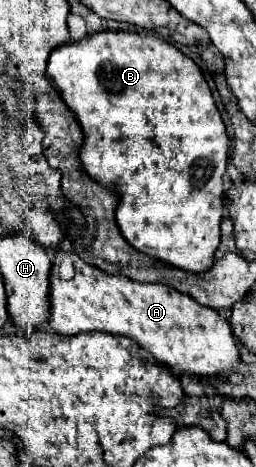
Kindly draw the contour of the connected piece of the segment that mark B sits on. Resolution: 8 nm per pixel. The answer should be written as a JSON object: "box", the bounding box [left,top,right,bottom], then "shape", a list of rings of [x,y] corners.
{"box":[45,31,231,273],"shape":[[[107,31],[107,33],[95,33],[85,37],[83,41],[73,41],[67,45],[57,47],[49,61],[47,61],[47,71],[45,77],[53,83],[53,87],[57,87],[61,99],[65,101],[65,105],[75,113],[81,131],[83,131],[83,145],[79,149],[79,157],[81,157],[81,165],[85,169],[85,173],[93,179],[99,181],[101,185],[113,189],[119,195],[119,205],[115,211],[117,217],[117,225],[123,233],[123,237],[141,253],[151,255],[153,259],[161,259],[173,267],[181,267],[185,271],[193,271],[193,273],[201,273],[213,267],[215,263],[215,251],[221,243],[221,219],[225,215],[223,211],[223,175],[227,171],[229,165],[229,155],[231,155],[231,139],[227,135],[225,123],[221,119],[221,113],[215,105],[215,99],[211,95],[211,89],[201,73],[201,69],[187,57],[183,55],[179,49],[175,49],[173,45],[165,43],[163,39],[151,37],[151,35],[137,35],[137,33],[115,33],[115,31]]]}

